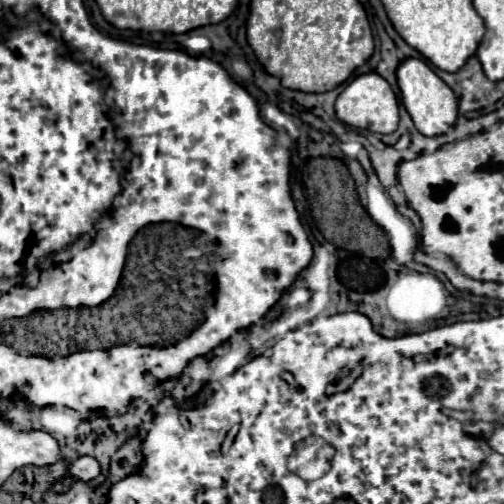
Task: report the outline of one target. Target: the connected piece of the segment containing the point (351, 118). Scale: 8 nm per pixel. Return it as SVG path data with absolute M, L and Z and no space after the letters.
M375 71L357 75L341 91L341 95L335 101L335 113L337 113L337 119L341 123L357 127L357 129L367 129L373 133L393 133L397 129L397 123L399 123L397 97L393 93L391 85L381 75L377 75Z

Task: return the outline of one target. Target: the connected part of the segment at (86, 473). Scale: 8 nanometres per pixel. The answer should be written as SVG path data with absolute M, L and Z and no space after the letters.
M81 457L81 459L75 459L69 467L69 475L65 479L61 479L59 483L55 483L55 491L57 493L63 493L71 487L73 481L81 479L81 481L91 481L93 477L99 475L99 463L93 459L93 457Z

